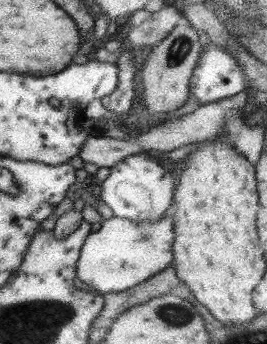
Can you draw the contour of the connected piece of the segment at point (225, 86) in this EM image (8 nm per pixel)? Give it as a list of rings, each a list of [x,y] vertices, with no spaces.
[[[211,41],[198,58],[188,88],[202,106],[251,89],[242,65],[223,46]]]

